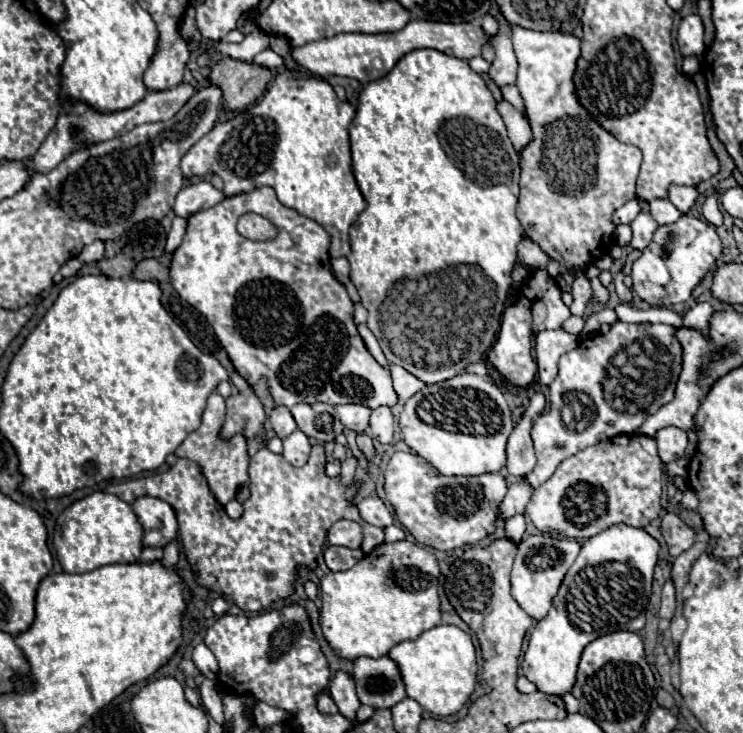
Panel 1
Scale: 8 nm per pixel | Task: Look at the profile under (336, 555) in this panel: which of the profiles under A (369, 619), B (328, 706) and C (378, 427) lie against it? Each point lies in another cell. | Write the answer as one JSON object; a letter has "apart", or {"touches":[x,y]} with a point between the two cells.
{"A":{"touches":[349,568]},"B":"apart","C":"apart"}

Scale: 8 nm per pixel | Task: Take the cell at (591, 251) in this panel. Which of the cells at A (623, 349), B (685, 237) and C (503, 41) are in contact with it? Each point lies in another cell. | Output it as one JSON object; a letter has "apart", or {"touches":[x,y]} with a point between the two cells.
{"A":"apart","B":"apart","C":{"touches":[515,57]}}

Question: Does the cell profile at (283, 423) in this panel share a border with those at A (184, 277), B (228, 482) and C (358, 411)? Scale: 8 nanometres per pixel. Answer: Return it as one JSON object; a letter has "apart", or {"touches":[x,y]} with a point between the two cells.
{"A":{"touches":[284,405]},"B":"apart","C":"apart"}

